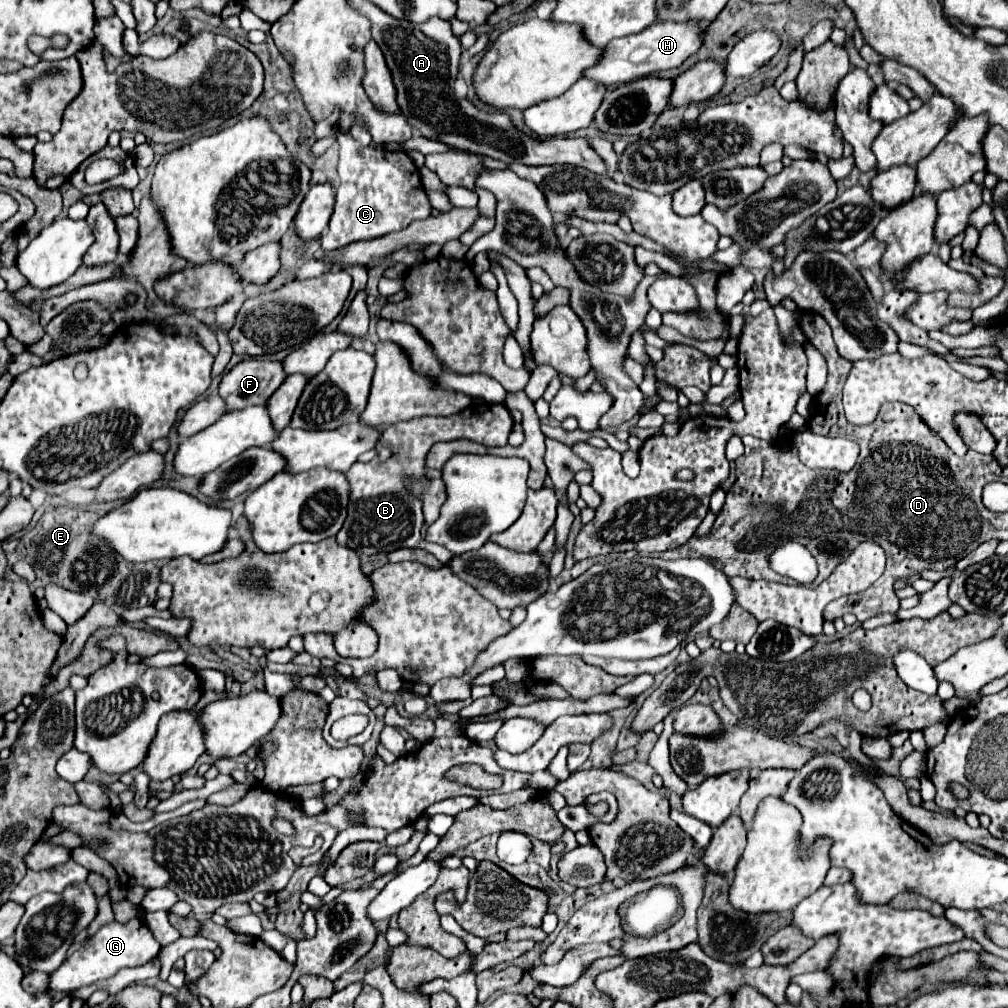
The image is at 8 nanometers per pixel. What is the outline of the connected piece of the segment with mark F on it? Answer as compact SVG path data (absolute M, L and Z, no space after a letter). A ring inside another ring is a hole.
M242 360L222 374L218 394L230 412L248 406L264 406L264 400L272 396L284 378L282 362Z

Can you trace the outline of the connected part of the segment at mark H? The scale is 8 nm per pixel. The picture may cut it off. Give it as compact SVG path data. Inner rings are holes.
M656 22L648 26L644 32L630 34L624 38L614 38L604 48L604 54L600 56L600 62L588 70L584 70L582 78L594 80L598 84L606 84L608 90L614 90L622 84L628 84L632 80L650 76L660 70L676 68L680 66L690 54L698 50L698 44L702 42L702 32L706 30L706 24L700 22Z

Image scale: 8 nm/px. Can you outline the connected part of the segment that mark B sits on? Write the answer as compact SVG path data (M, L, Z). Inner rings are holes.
M484 402L470 404L466 410L454 416L424 416L422 420L408 420L386 428L380 438L378 456L368 464L354 462L346 472L346 480L350 484L350 500L344 526L336 534L338 544L356 552L366 552L366 556L380 552L388 554L398 548L420 548L420 542L424 540L422 506L420 500L414 500L414 496L406 492L406 482L402 482L402 478L424 476L424 458L436 442L466 438L486 446L506 446L512 426L514 420L506 406Z

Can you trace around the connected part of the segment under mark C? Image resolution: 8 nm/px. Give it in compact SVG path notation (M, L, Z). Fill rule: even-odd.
M340 128L338 132L338 144L340 144L340 162L338 162L338 176L340 182L336 186L336 204L334 214L328 224L326 234L320 238L320 248L324 252L338 250L350 242L358 240L372 240L376 236L386 236L390 232L398 232L406 228L414 220L424 220L432 216L432 204L422 188L420 172L414 166L412 158L406 152L390 152L384 148L362 148L358 142L352 140L352 136Z

